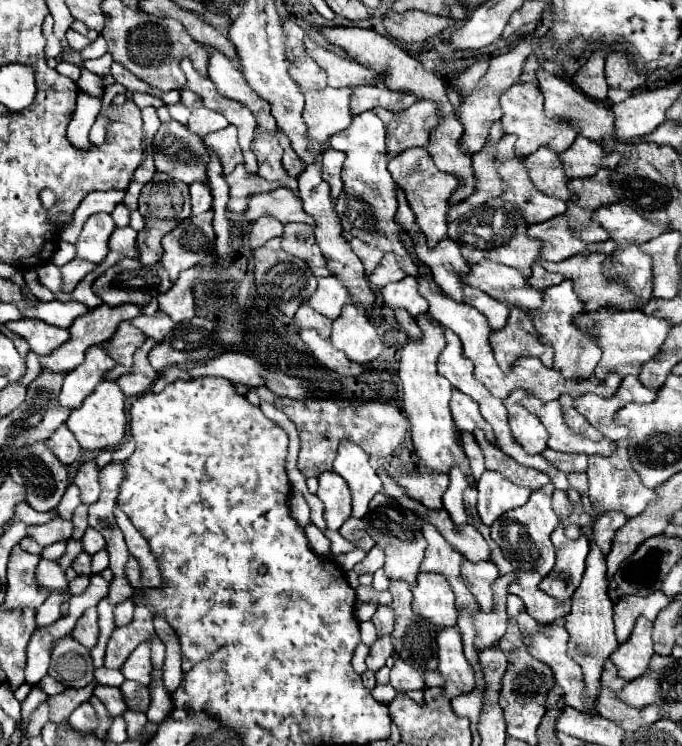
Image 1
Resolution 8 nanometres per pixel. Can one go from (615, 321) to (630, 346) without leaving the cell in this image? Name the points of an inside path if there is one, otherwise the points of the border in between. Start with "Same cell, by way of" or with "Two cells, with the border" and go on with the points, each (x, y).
Same cell, by way of (619, 335)

